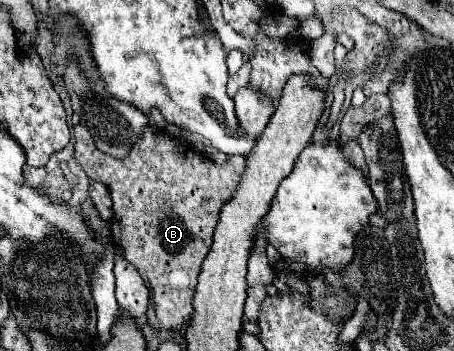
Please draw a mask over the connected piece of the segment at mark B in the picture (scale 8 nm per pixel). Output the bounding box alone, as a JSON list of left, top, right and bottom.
[75,124,245,330]

